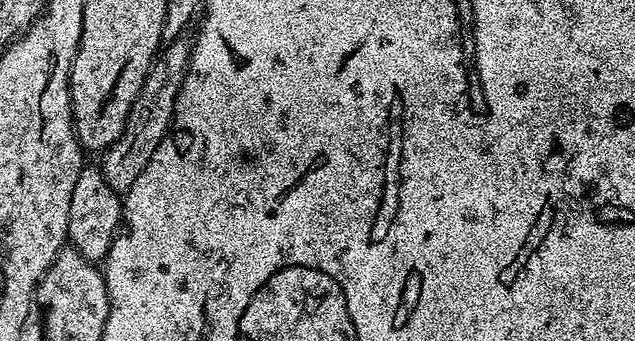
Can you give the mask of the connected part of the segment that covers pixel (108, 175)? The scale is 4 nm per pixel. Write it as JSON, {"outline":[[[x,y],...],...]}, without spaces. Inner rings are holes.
{"outline":[[[186,38],[171,40],[159,51],[149,74],[144,78],[144,86],[132,102],[132,110],[120,138],[111,148],[101,153],[100,167],[108,186],[112,186],[120,194],[124,194],[140,178],[144,166],[156,154],[156,146],[170,131],[170,123],[174,120],[174,107],[180,86],[184,82],[190,66],[191,41]]]}

